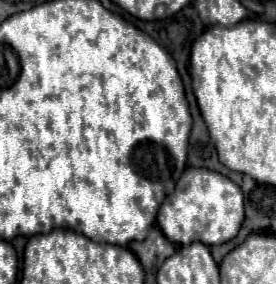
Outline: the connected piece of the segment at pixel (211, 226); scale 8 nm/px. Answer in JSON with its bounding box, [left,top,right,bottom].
[158,167,244,245]

